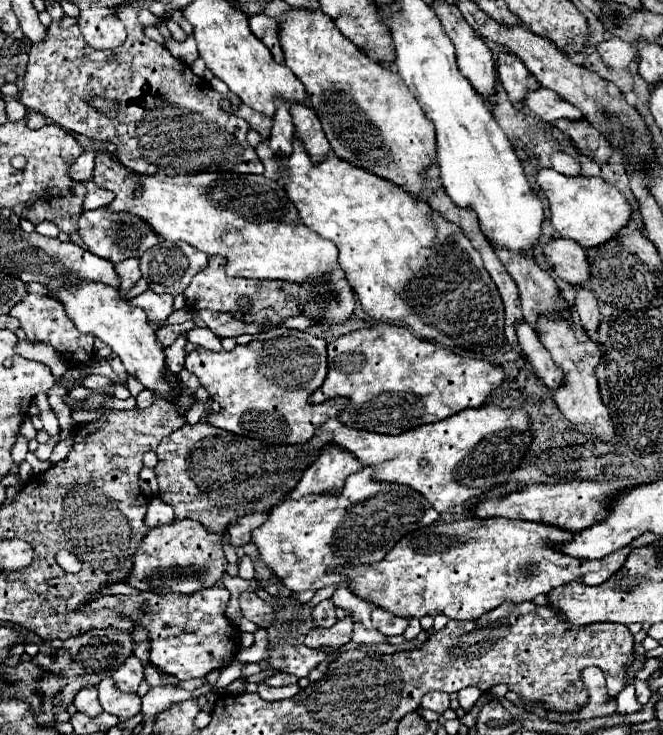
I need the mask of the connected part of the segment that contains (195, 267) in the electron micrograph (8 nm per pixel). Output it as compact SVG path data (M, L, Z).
M161 241L157 249L149 249L149 253L141 255L141 273L149 283L149 289L155 293L169 293L171 297L181 295L191 279L205 269L207 265L207 255L195 247L191 247L185 241Z

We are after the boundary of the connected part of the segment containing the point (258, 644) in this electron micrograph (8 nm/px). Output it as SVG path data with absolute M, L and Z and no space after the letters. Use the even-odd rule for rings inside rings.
M257 629L255 631L255 643L253 643L253 647L251 649L241 649L235 655L235 659L241 661L241 663L259 663L261 659L267 657L267 645L269 645L269 641L263 639L261 637L261 629Z

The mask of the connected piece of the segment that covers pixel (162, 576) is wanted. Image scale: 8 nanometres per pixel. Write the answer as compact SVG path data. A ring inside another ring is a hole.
M183 519L171 525L155 527L137 547L133 557L133 573L125 579L131 587L151 593L195 593L201 587L215 585L225 573L225 553L221 533L209 533L201 523Z

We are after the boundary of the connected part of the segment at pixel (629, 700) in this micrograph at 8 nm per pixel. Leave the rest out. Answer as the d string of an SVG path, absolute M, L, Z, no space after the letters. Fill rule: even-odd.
M633 683L623 687L621 695L617 695L617 713L635 713L639 711L643 705L637 703L635 695L633 695Z

